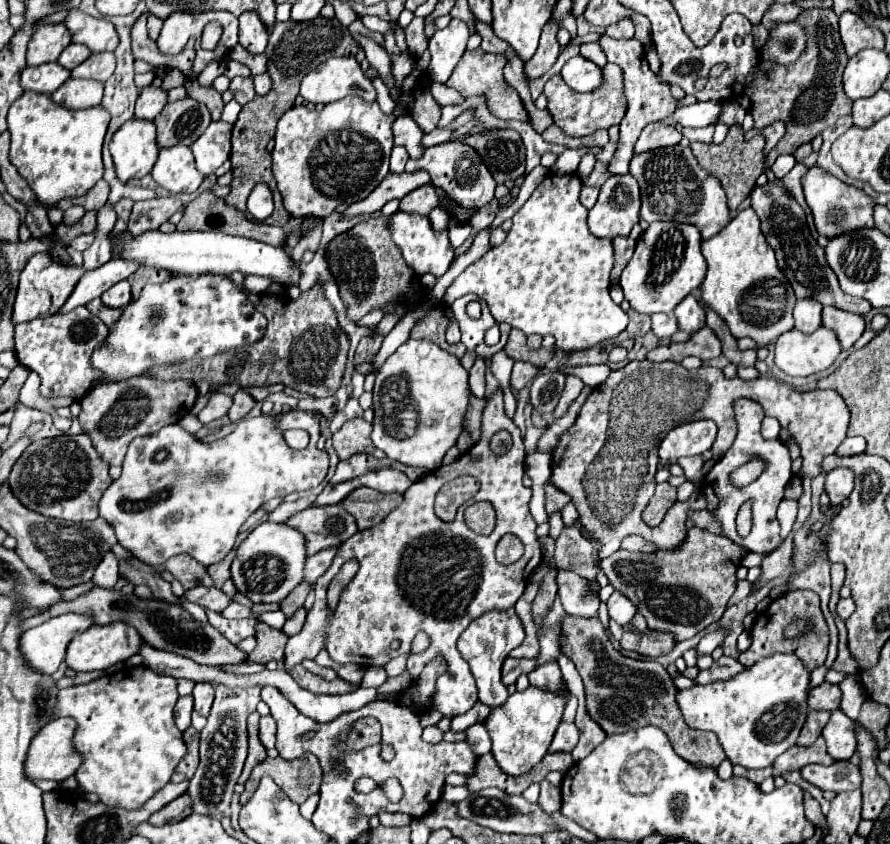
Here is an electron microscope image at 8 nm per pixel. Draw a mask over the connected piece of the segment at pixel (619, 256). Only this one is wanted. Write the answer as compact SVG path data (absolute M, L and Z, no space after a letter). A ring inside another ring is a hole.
M614 237L612 239L612 245L614 245L614 255L616 255L616 263L614 263L614 269L612 269L612 283L618 283L618 277L620 273L624 271L624 267L628 265L632 253L634 253L634 247L636 247L636 241L630 239L630 237Z

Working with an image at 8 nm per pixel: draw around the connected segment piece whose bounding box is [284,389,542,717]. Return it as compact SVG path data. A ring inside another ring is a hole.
M496 389L490 397L486 397L486 407L484 407L484 413L482 413L482 437L472 449L466 451L464 455L460 455L450 465L442 465L436 471L422 477L420 481L412 483L408 487L408 491L404 493L402 505L396 507L380 525L374 525L370 529L354 533L348 541L344 541L338 547L338 553L336 553L330 569L314 583L316 601L314 601L314 607L308 611L308 617L306 617L306 623L304 623L302 631L298 635L290 637L288 643L286 643L286 657L284 657L286 667L290 669L290 667L302 663L304 659L314 659L320 653L320 649L328 649L330 657L336 663L356 663L356 665L367 666L384 666L394 657L406 655L408 657L408 667L406 669L408 669L412 681L416 681L418 675L422 673L422 667L430 659L434 659L436 653L440 653L448 661L448 673L444 673L442 679L436 681L436 689L430 697L430 709L440 711L444 717L456 717L456 715L462 715L462 713L470 711L474 707L474 703L478 701L478 689L474 685L474 677L470 673L470 667L466 665L466 661L462 659L462 655L456 649L456 639L482 613L510 609L520 599L520 595L524 593L524 587L526 587L526 581L528 581L530 573L538 567L538 563L542 559L540 543L538 543L538 537L536 537L536 521L534 521L534 517L530 513L530 507L528 507L528 503L532 499L532 487L526 487L522 483L524 459L526 459L526 453L524 453L522 433L516 427L516 423L504 411L502 389ZM502 429L512 435L512 447L510 447L508 453L496 455L496 453L490 451L488 441L496 431L502 431ZM460 475L472 475L480 481L480 491L476 493L476 497L470 503L488 499L496 509L496 515L498 515L496 517L496 529L488 537L476 535L466 527L464 517L462 517L466 505L462 505L458 509L456 519L450 521L450 523L438 519L436 513L434 513L434 497L436 497L438 489L444 483L448 483L448 481L452 481ZM504 533L514 533L524 543L524 555L512 565L500 565L500 563L494 561L496 543L500 541L500 537ZM348 557L356 557L358 563L360 563L360 569L358 569L356 577L344 587L334 615L328 615L328 611L326 611L328 583L340 571L342 563L348 561ZM418 631L424 631L430 637L430 647L416 655L416 653L410 651L410 645L412 645L412 639L416 637ZM392 639L400 639L402 645L400 645L398 651L390 649Z

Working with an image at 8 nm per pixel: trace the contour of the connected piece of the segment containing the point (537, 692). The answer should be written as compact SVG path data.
M530 685L526 691L512 693L504 705L492 709L484 725L492 739L492 755L504 773L524 775L548 753L552 737L562 721L568 697L570 697L568 689L564 689L558 695L552 695L552 691L548 689Z

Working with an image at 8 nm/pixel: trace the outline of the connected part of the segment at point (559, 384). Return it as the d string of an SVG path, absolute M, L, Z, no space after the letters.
M556 369L550 373L540 373L534 377L530 387L530 403L538 413L552 413L558 405L566 385L566 375Z

